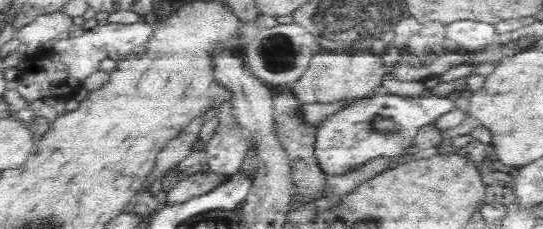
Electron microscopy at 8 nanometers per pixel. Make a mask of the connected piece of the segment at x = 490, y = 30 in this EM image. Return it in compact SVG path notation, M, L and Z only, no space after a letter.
M461 20L461 22L453 22L446 28L446 37L449 38L453 47L462 47L466 51L478 51L479 49L495 43L497 40L497 27L489 26L485 22L473 22L473 20Z

